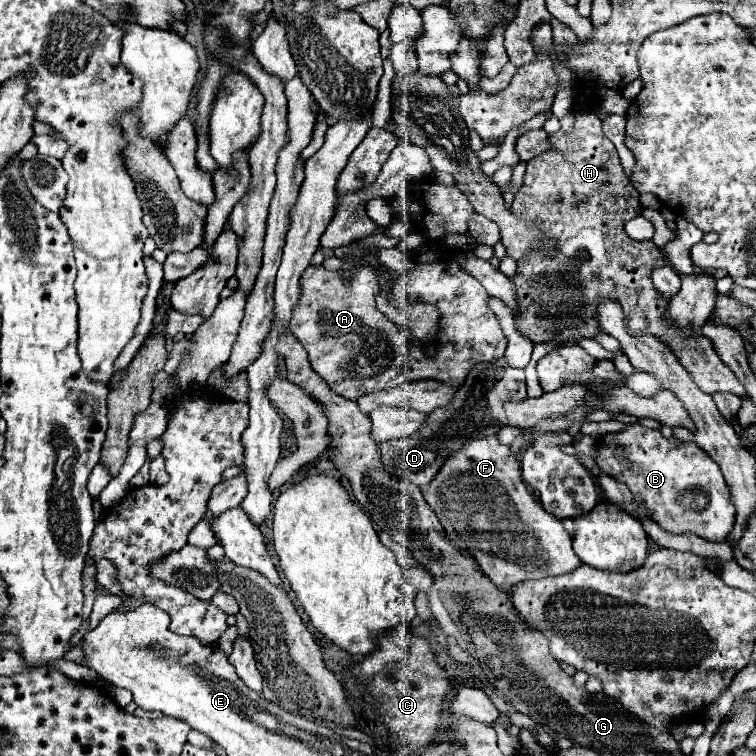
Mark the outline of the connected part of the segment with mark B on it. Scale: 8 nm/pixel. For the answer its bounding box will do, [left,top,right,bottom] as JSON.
[595,424,735,542]

